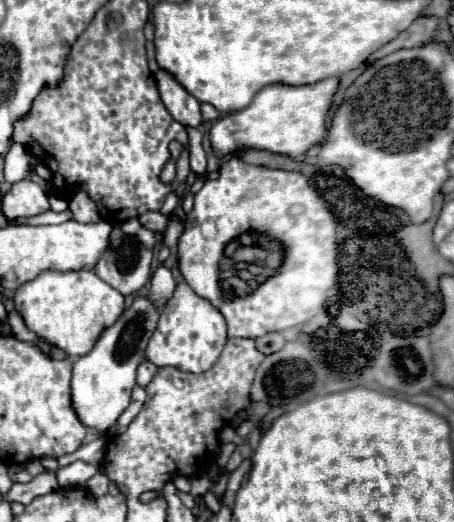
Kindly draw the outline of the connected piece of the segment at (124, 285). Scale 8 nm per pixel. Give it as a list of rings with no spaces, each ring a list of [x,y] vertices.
[[[114,226],[110,232],[110,246],[100,256],[94,272],[126,296],[138,292],[148,282],[150,264],[152,250],[148,250],[138,236],[130,236]]]

